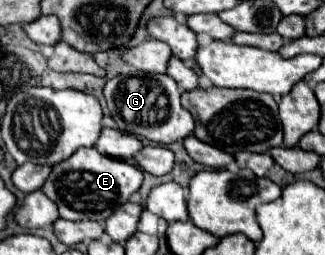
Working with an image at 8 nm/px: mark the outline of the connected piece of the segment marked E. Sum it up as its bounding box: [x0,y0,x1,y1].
[42,146,140,222]

